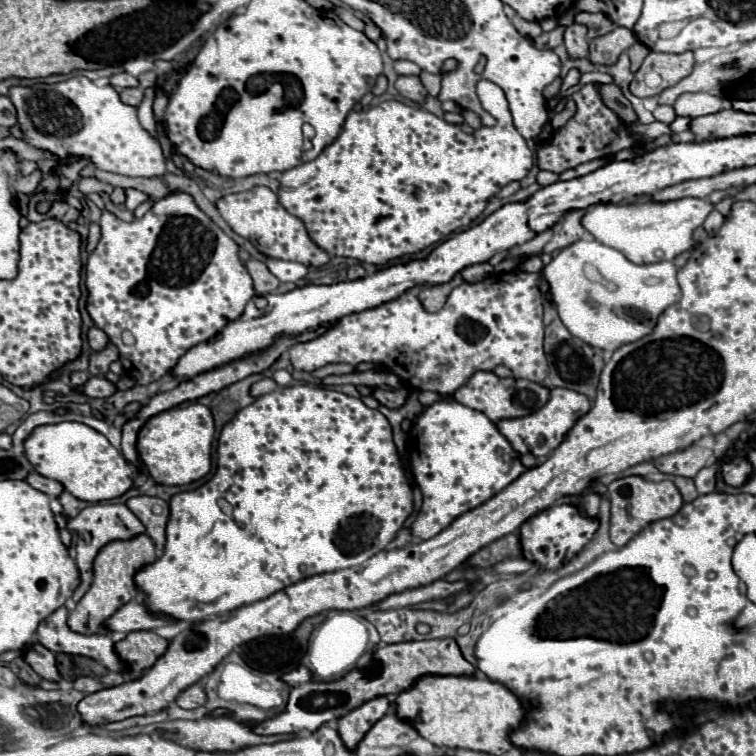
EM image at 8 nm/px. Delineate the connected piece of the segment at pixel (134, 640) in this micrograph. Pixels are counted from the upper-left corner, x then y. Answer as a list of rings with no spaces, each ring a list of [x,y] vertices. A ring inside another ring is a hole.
[[[134,631],[118,641],[114,649],[124,661],[126,669],[130,667],[134,675],[142,675],[168,649],[168,641],[148,631]]]

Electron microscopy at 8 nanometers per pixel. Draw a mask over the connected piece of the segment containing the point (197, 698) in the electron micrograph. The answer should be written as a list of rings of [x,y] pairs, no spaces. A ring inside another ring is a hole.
[[[194,683],[192,687],[188,687],[186,691],[180,693],[180,697],[176,699],[176,703],[182,707],[182,709],[196,709],[200,705],[206,703],[206,693],[202,689],[200,683]]]

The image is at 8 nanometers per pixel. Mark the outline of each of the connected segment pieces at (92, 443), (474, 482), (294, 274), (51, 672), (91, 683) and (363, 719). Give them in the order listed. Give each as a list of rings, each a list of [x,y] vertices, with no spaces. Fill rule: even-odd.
[[[62,421],[54,425],[42,425],[36,427],[26,443],[24,443],[26,457],[30,459],[34,471],[38,471],[44,477],[56,479],[62,483],[66,491],[70,491],[74,497],[98,503],[108,501],[114,497],[120,497],[132,487],[132,469],[128,467],[128,461],[124,455],[110,445],[110,441],[94,431],[92,427],[76,421]]]
[[[436,401],[424,407],[410,431],[408,451],[416,483],[424,495],[422,509],[412,523],[412,533],[418,539],[438,535],[456,517],[482,505],[526,471],[520,455],[496,425],[484,413],[458,401]]]
[[[268,259],[268,269],[280,279],[280,281],[300,281],[306,277],[308,269],[302,263],[296,261],[282,261],[282,259]]]
[[[34,641],[30,647],[26,647],[24,661],[44,679],[48,679],[48,681],[58,681],[60,679],[60,673],[56,669],[54,653],[48,651],[46,647],[42,647],[38,641]]]
[[[78,677],[78,679],[74,679],[72,685],[74,685],[74,689],[78,689],[82,693],[96,693],[106,687],[104,683],[100,683],[98,679],[92,679],[92,677]]]
[[[386,695],[378,699],[370,699],[362,703],[362,707],[356,707],[354,711],[346,713],[342,719],[338,719],[338,733],[348,749],[356,749],[366,731],[388,711],[390,701]]]

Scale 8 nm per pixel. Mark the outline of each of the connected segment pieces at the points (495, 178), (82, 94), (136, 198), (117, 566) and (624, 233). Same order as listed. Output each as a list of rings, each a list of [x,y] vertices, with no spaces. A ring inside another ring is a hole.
[[[480,81],[476,89],[478,89],[478,98],[482,107],[485,109],[486,106],[486,110],[490,110],[492,117],[496,117],[496,125],[494,127],[480,127],[474,133],[460,131],[458,125],[450,125],[450,123],[446,123],[444,119],[436,117],[434,113],[430,113],[426,109],[410,107],[410,105],[404,105],[400,101],[384,101],[384,103],[380,103],[376,107],[370,107],[368,111],[350,111],[348,117],[346,117],[346,121],[344,121],[344,125],[342,125],[340,135],[336,137],[336,141],[332,141],[330,145],[326,145],[322,149],[322,153],[314,161],[300,163],[298,167],[288,169],[288,171],[282,173],[282,177],[280,177],[280,191],[278,191],[280,205],[288,213],[300,217],[304,221],[304,225],[308,227],[314,243],[320,245],[322,249],[326,249],[330,255],[336,255],[336,257],[354,257],[358,261],[374,263],[374,265],[384,265],[390,259],[396,259],[396,257],[402,257],[402,255],[410,255],[410,253],[418,253],[418,251],[422,251],[422,249],[438,243],[440,239],[446,239],[454,231],[458,231],[462,227],[468,227],[486,209],[486,203],[488,203],[488,199],[492,195],[496,195],[510,181],[524,179],[528,175],[528,171],[532,169],[532,165],[534,165],[534,153],[532,153],[532,149],[526,145],[526,139],[516,131],[516,127],[512,123],[512,115],[510,115],[504,91],[496,83],[490,83],[490,81]]]
[[[76,75],[54,85],[18,85],[8,91],[8,97],[14,103],[24,141],[40,151],[50,151],[60,159],[82,157],[102,171],[128,177],[158,177],[166,173],[166,159],[158,139],[140,125],[136,107],[122,103],[112,85],[98,87],[88,77]]]
[[[126,189],[126,201],[124,201],[124,205],[126,205],[128,211],[134,211],[140,203],[144,203],[144,201],[148,201],[148,199],[150,199],[150,197],[148,197],[146,193],[138,191],[138,189]]]
[[[146,533],[136,535],[134,539],[114,541],[114,543],[108,543],[106,547],[102,547],[102,551],[94,559],[94,581],[92,581],[90,589],[86,591],[86,595],[78,601],[76,609],[70,611],[68,627],[76,633],[106,633],[104,621],[116,609],[120,609],[124,603],[132,601],[138,595],[138,589],[134,587],[134,573],[140,567],[154,563],[154,561],[156,561],[154,543]]]
[[[652,199],[644,203],[596,203],[594,207],[588,207],[582,217],[582,227],[594,235],[596,241],[618,249],[626,255],[632,263],[644,265],[656,261],[656,251],[664,251],[664,259],[672,261],[676,255],[692,249],[692,233],[696,227],[704,223],[708,213],[714,209],[712,203],[704,199],[676,199],[666,203],[656,203]]]

